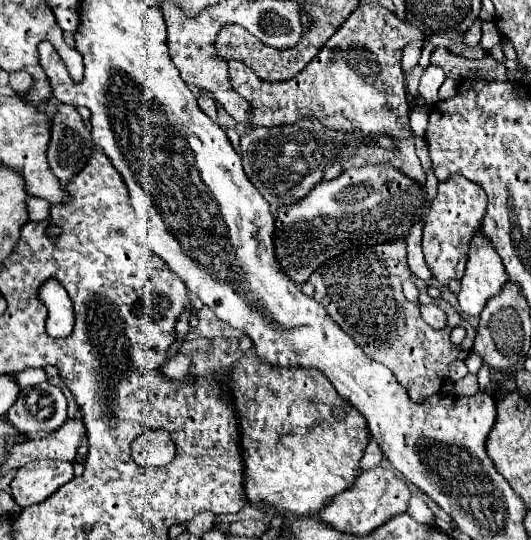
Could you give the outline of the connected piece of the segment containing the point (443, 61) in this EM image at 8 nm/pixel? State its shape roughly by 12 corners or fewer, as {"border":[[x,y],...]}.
{"border":[[436,47],[430,63],[446,77],[506,81],[506,67],[486,55],[464,59]]}

